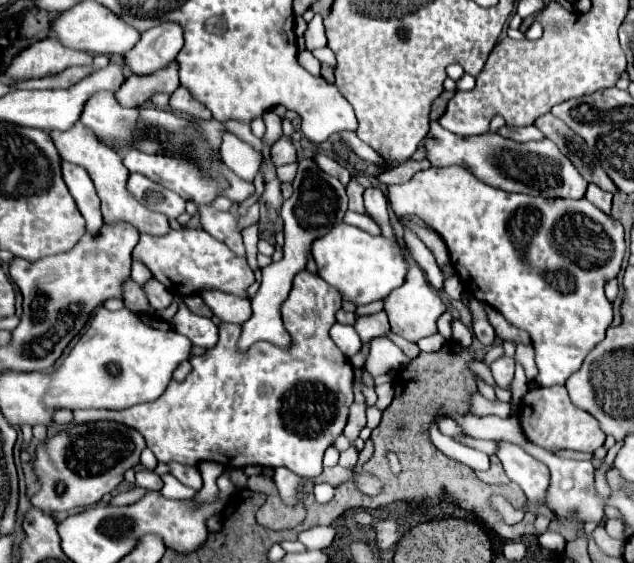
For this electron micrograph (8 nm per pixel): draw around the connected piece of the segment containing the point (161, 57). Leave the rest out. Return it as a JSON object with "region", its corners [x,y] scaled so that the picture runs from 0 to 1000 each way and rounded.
{"region":[[[260,37],[222,62],[219,76],[207,91],[200,91],[197,115],[210,131],[238,131],[278,105],[285,83],[289,83],[285,44],[276,37]]]}

